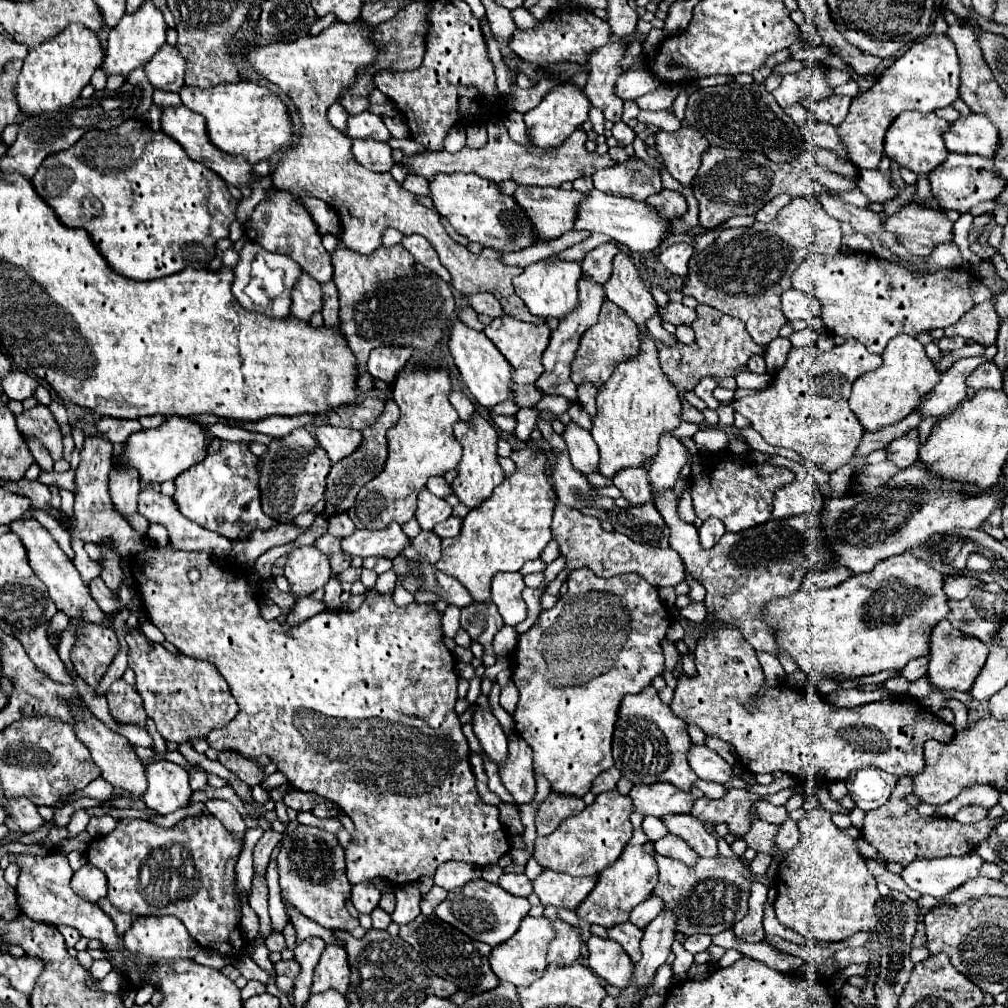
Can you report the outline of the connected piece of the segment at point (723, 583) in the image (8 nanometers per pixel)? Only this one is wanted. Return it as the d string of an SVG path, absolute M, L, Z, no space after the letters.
M663 491L661 497L657 497L657 511L671 529L671 549L681 555L687 573L707 589L703 603L707 613L713 613L715 623L703 627L701 623L691 622L691 637L695 641L701 641L709 629L725 623L739 629L753 649L773 653L773 631L759 619L761 607L771 599L787 597L797 591L805 575L835 567L833 553L819 529L819 515L797 515L781 521L767 521L765 525L741 533L725 533L713 549L703 549L699 545L697 529L679 519L677 497L673 491Z

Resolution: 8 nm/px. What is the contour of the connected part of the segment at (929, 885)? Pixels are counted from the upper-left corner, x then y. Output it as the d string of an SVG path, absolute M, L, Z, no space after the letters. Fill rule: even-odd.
M975 853L965 857L943 857L943 859L915 859L903 867L903 881L919 891L933 897L943 897L949 891L961 887L965 881L979 875L983 859Z

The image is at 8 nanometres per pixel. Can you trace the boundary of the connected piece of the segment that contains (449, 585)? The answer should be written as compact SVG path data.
M421 531L411 545L397 555L397 559L393 559L393 571L397 573L397 581L403 583L403 587L409 593L417 593L417 591L433 591L437 593L441 599L445 599L449 605L457 605L457 607L465 607L473 603L473 597L469 595L469 591L453 577L445 575L443 571L439 571L437 567L431 565L431 555L439 555L441 547L441 539L437 539L437 535L433 531Z

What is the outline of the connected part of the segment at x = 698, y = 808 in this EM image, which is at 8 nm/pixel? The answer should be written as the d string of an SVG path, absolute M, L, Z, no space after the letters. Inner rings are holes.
M729 789L725 797L721 799L707 799L699 797L693 803L691 815L697 817L701 823L725 823L729 827L729 833L739 837L739 817L747 817L751 803L757 799L757 795L745 791L745 789Z

